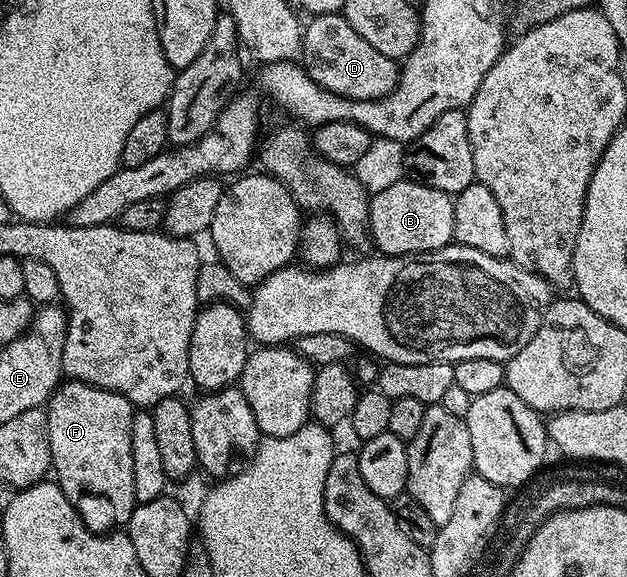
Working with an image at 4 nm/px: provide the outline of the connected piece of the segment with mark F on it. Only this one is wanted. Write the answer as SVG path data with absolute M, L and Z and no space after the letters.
M69 380L62 383L57 391L49 397L47 401L47 411L49 413L49 441L51 442L51 465L52 475L55 477L56 483L61 485L61 489L71 498L78 498L86 492L89 496L106 496L109 504L113 507L113 512L117 515L118 525L128 525L131 514L137 509L138 503L135 498L135 470L131 466L131 422L133 421L134 406L127 398L123 398L123 394L115 394L111 390L103 390L96 388L90 384L84 384L78 380Z

